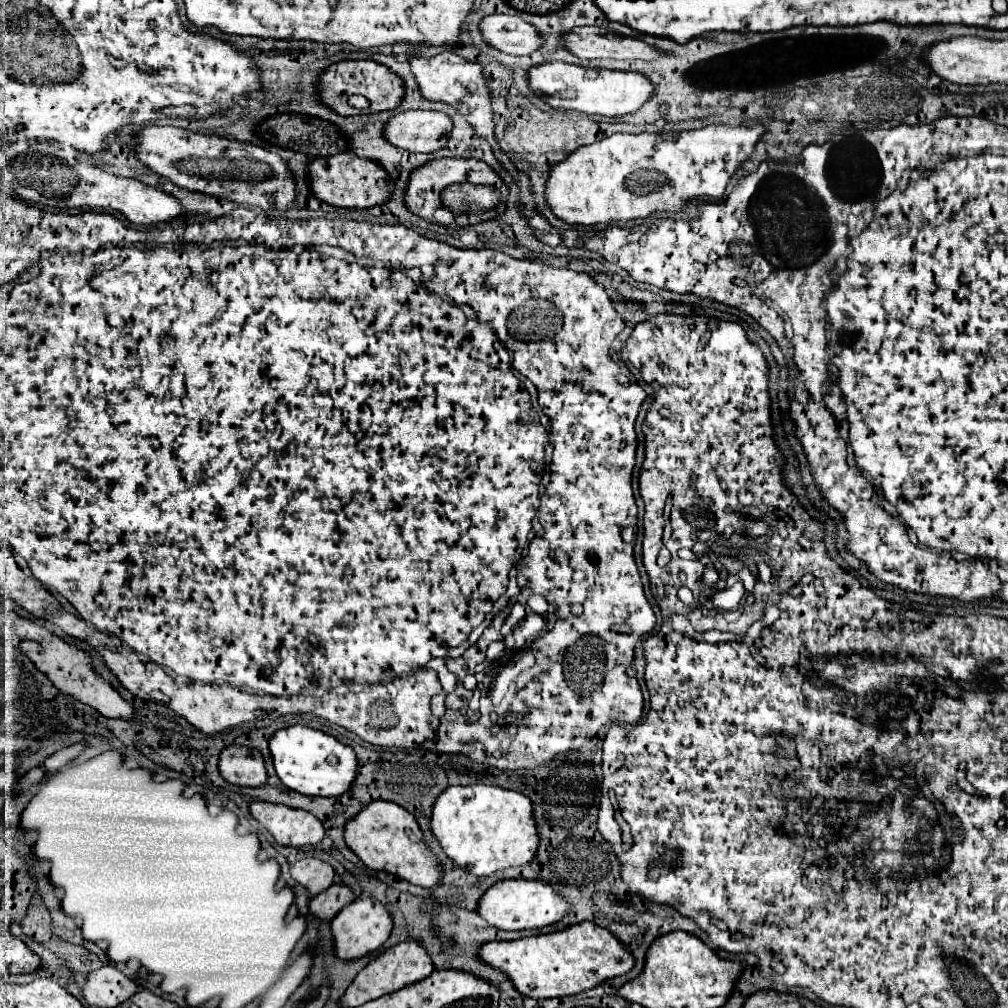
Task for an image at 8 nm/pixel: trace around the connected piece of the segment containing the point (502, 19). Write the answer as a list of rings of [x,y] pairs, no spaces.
[[[512,14],[486,16],[480,24],[484,40],[504,54],[526,56],[544,46],[544,34],[536,26]]]

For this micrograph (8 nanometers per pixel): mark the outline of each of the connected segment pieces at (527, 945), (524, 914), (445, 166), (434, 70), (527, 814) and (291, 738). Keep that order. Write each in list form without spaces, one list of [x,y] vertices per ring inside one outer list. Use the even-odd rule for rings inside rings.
[[[588,920],[550,934],[528,936],[512,942],[484,942],[478,948],[478,960],[502,970],[522,996],[536,1000],[580,994],[608,978],[628,972],[634,966],[634,958],[628,948],[624,948],[624,944],[606,928]]]
[[[512,878],[490,886],[486,894],[480,898],[476,912],[484,922],[498,930],[530,930],[550,926],[562,920],[570,912],[570,906],[550,888],[550,884],[542,880]]]
[[[442,158],[442,160],[432,160],[424,166],[420,166],[418,170],[412,172],[410,180],[408,180],[408,190],[404,194],[404,200],[406,200],[406,206],[426,218],[426,220],[434,220],[434,212],[436,208],[442,208],[442,200],[440,200],[440,194],[452,186],[452,184],[458,184],[458,182],[472,182],[472,184],[490,184],[490,186],[496,186],[502,194],[502,204],[498,210],[492,210],[492,212],[486,212],[486,214],[480,214],[480,216],[468,216],[470,218],[470,224],[480,224],[480,222],[486,222],[486,220],[496,220],[500,216],[504,216],[506,212],[506,202],[508,202],[508,186],[504,184],[504,180],[500,178],[500,174],[496,170],[492,170],[486,162],[482,160],[474,160],[474,158],[464,158],[464,160],[454,160],[454,158]]]
[[[438,52],[436,56],[414,56],[412,58],[412,72],[414,76],[418,78],[418,86],[420,86],[420,92],[424,98],[428,100],[440,100],[440,102],[446,102],[450,106],[454,106],[460,114],[464,114],[464,118],[474,126],[476,134],[482,136],[486,142],[492,144],[494,148],[494,154],[496,158],[506,166],[506,170],[510,172],[514,166],[510,164],[506,152],[502,152],[498,148],[498,142],[494,138],[494,110],[490,106],[490,100],[492,100],[492,92],[488,88],[488,80],[486,80],[486,74],[484,74],[484,66],[480,62],[470,62],[454,52]]]
[[[448,786],[434,802],[430,830],[446,856],[474,876],[490,876],[510,866],[524,866],[536,854],[536,822],[532,802],[500,786]]]
[[[308,726],[280,728],[268,742],[274,768],[282,784],[306,796],[340,796],[356,776],[356,754],[336,738]]]

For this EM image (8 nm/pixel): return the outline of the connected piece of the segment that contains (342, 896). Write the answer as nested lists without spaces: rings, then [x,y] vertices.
[[[334,884],[326,892],[322,892],[310,900],[310,914],[320,922],[332,920],[344,906],[354,902],[354,898],[356,896],[352,894],[352,890],[348,886]]]

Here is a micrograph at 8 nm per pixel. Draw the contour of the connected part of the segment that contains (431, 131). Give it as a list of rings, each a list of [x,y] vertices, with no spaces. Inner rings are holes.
[[[408,110],[386,124],[386,140],[410,152],[436,152],[446,144],[454,124],[442,112]]]

